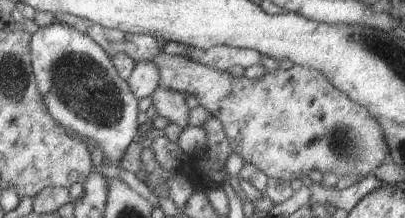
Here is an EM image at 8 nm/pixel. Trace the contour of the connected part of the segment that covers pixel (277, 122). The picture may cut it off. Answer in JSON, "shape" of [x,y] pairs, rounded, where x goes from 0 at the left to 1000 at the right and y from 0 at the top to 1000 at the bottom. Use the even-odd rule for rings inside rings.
{"shape":[[[400,229],[370,280],[383,294],[388,326],[393,330],[390,399],[440,417],[459,440],[474,431],[479,450],[491,468],[494,495],[509,500],[519,532],[536,541],[546,573],[551,578],[553,615],[563,638],[563,661],[568,665],[570,697],[588,706],[598,725],[600,748],[627,752],[637,780],[644,780],[662,817],[686,817],[686,826],[699,826],[716,835],[723,817],[738,817],[765,789],[765,780],[785,780],[785,789],[820,789],[832,817],[842,807],[896,807],[909,798],[921,798],[926,771],[933,771],[938,752],[948,743],[960,743],[960,670],[951,647],[946,596],[938,587],[933,555],[919,541],[919,528],[886,477],[879,477],[872,459],[864,459],[854,431],[837,417],[807,358],[788,326],[773,312],[746,303],[746,298],[721,298],[711,317],[679,317],[674,326],[657,326],[642,358],[615,362],[598,344],[570,344],[563,326],[551,326],[543,317],[526,317],[477,280],[474,271],[462,271],[444,252],[417,252]]]}

